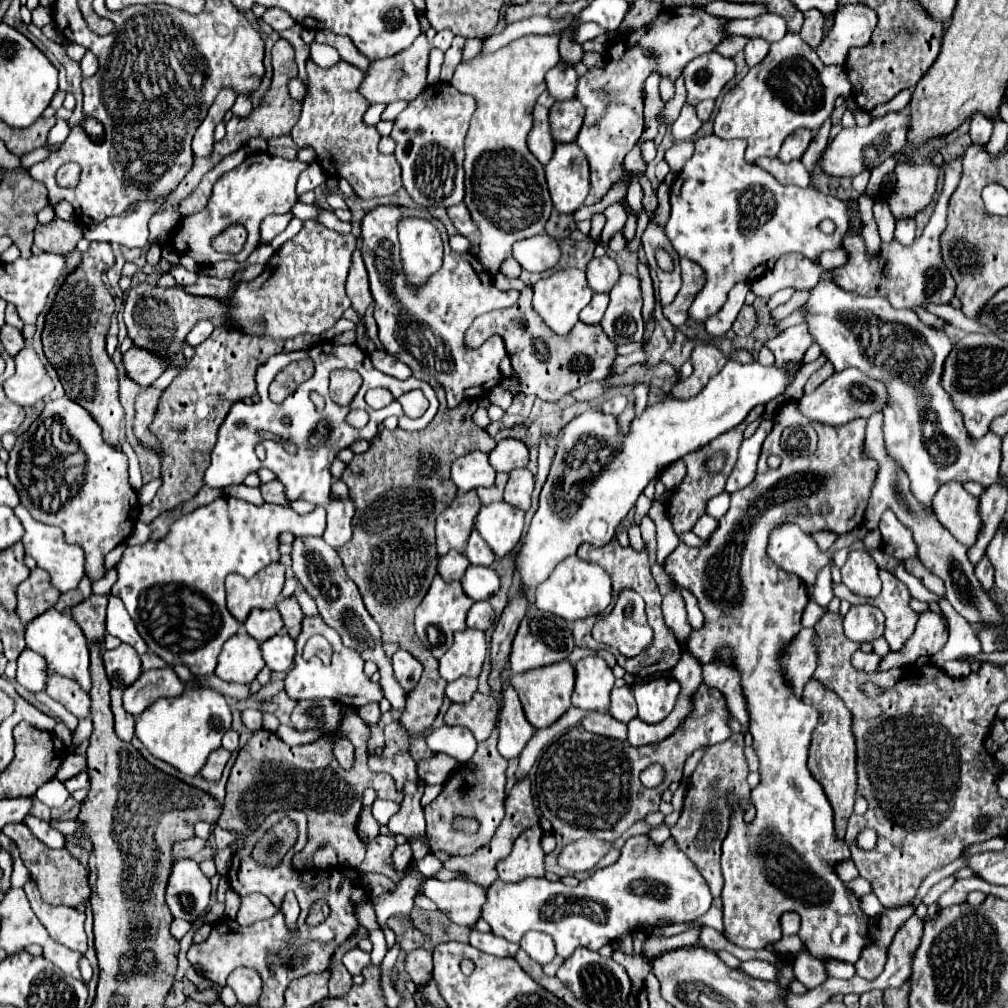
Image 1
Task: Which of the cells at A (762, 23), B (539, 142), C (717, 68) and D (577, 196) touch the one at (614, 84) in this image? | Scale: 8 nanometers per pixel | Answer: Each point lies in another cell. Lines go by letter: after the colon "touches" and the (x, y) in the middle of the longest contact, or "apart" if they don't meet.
A: touches (723, 27)
B: apart
C: touches (693, 59)
D: touches (589, 169)

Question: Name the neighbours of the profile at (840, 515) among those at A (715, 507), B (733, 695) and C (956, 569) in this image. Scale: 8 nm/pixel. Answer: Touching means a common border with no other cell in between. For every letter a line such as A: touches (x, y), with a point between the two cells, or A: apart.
A: touches (726, 510)
B: touches (739, 682)
C: touches (876, 471)

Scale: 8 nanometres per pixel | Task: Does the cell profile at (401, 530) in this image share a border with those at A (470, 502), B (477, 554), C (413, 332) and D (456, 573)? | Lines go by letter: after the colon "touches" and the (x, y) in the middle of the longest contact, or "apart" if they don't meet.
A: touches (435, 523)
B: apart
C: touches (456, 406)
D: touches (437, 565)

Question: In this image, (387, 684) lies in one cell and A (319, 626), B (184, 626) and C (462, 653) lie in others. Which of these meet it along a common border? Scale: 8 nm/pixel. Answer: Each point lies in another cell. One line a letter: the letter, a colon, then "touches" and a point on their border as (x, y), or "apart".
A: touches (340, 637)
B: touches (308, 536)
C: apart

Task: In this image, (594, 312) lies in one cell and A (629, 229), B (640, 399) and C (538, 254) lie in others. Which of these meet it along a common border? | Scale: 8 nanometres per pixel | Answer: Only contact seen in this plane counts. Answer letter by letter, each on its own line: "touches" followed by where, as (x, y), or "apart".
A: apart
B: apart
C: apart

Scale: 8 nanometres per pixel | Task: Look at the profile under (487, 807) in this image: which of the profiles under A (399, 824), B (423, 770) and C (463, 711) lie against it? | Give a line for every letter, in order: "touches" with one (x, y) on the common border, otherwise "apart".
A: touches (425, 822)
B: touches (451, 773)
C: touches (490, 734)

